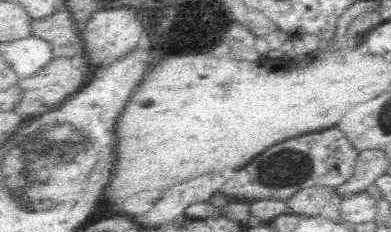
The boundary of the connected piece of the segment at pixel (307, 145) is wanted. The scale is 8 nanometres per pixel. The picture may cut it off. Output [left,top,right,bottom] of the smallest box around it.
[219,126,358,203]

